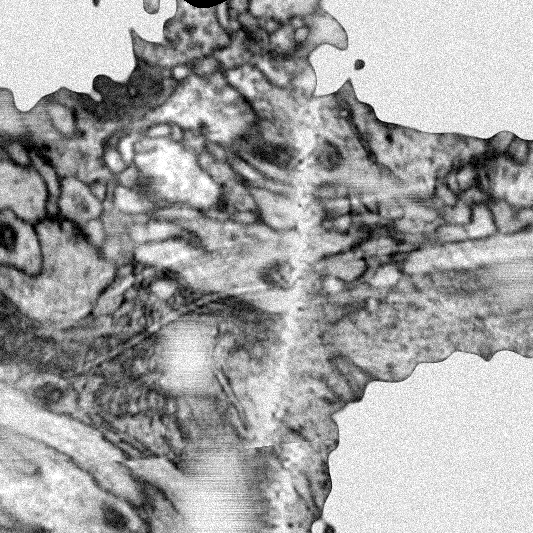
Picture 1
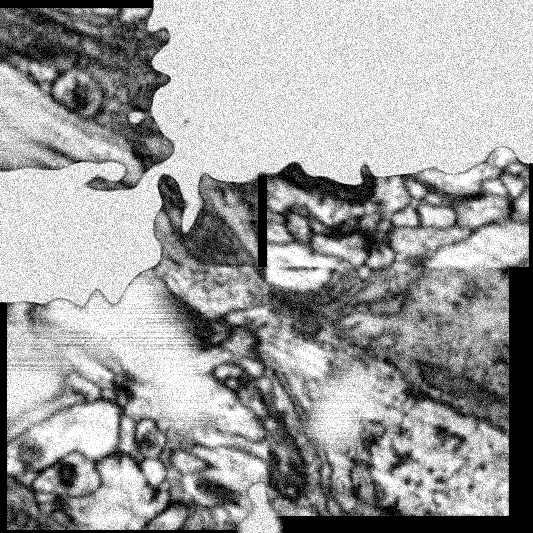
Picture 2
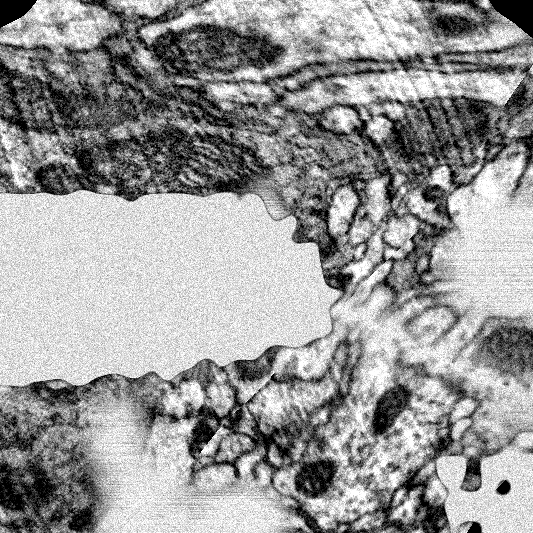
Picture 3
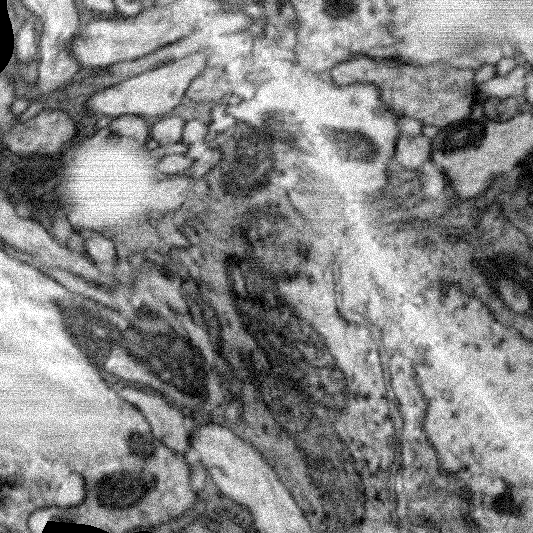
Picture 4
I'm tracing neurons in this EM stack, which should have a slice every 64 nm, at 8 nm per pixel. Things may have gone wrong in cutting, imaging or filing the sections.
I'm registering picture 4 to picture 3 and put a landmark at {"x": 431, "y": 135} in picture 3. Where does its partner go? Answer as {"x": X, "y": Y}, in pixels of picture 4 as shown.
{"x": 55, "y": 184}

